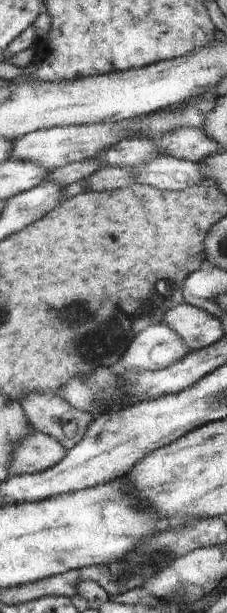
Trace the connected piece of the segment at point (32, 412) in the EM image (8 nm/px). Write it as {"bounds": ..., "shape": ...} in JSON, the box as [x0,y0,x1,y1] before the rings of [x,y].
{"bounds":[21,392,96,450],"shape":[[[33,392],[21,403],[34,430],[55,436],[68,450],[84,440],[96,417],[74,408],[56,392]]]}

